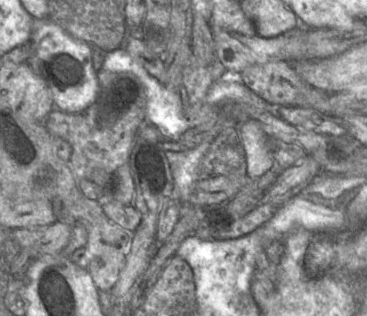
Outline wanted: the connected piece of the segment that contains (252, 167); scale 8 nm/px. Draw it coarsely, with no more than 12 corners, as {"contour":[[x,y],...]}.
{"contour":[[258,121],[241,123],[239,134],[249,177],[274,168],[272,137]]}

